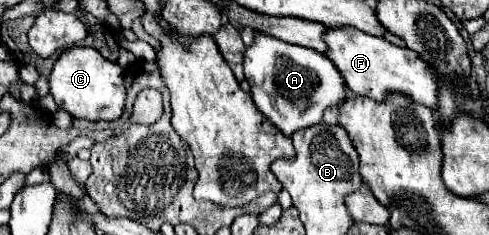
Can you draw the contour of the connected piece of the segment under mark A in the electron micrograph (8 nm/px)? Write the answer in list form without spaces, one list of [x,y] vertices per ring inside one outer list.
[[[256,33],[254,45],[244,53],[244,73],[254,105],[286,137],[320,123],[326,107],[338,107],[346,99],[346,83],[332,61],[318,51],[290,45],[268,35]]]

